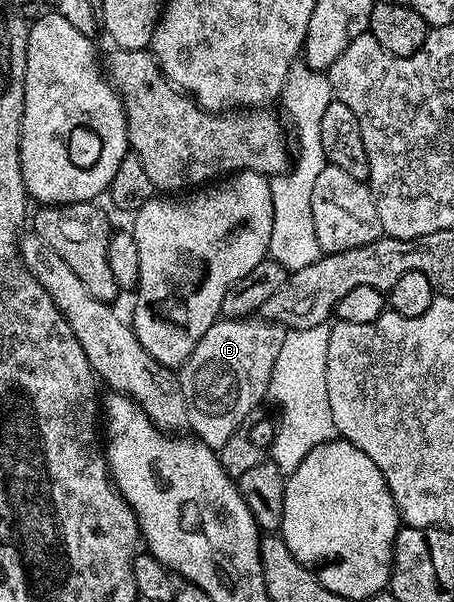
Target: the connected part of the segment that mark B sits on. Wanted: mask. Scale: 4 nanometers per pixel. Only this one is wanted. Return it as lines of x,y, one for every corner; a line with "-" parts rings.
219,318
213,326
200,338
196,350
186,359
180,368
180,379
184,398
186,399
186,413
190,419
189,427
194,428
193,435
203,444
215,450
224,446
243,427
242,424
254,412
254,407
263,399
267,399
272,378
272,366
276,366
276,354
280,354
280,346
284,346
287,329
280,324
261,318
243,318
228,320

